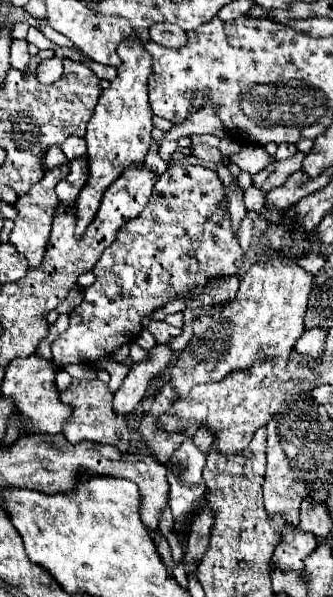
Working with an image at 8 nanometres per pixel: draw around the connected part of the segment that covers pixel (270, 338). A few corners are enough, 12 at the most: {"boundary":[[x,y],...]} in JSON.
{"boundary":[[301,229],[255,263],[231,303],[193,321],[171,367],[175,397],[269,357],[303,335],[313,275],[285,261]]}

